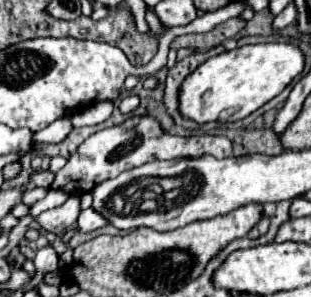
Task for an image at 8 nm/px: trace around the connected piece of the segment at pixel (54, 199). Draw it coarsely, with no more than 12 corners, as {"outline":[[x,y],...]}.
{"outline":[[49,190],[47,198],[31,208],[31,216],[37,218],[43,210],[57,208],[69,198],[61,190]]}

